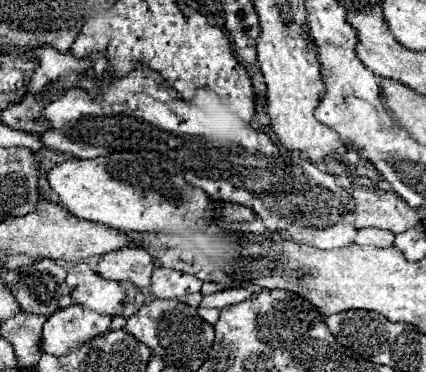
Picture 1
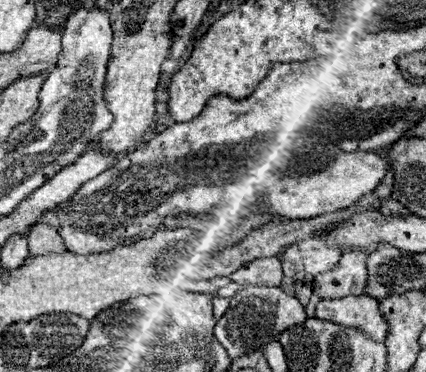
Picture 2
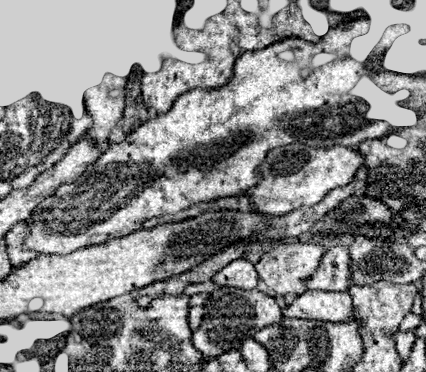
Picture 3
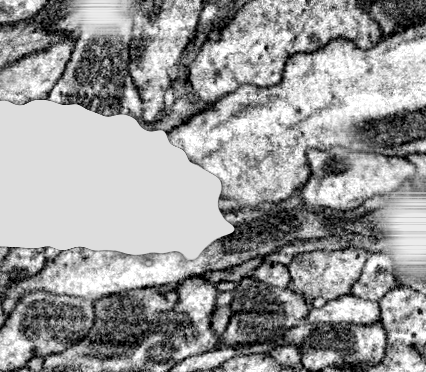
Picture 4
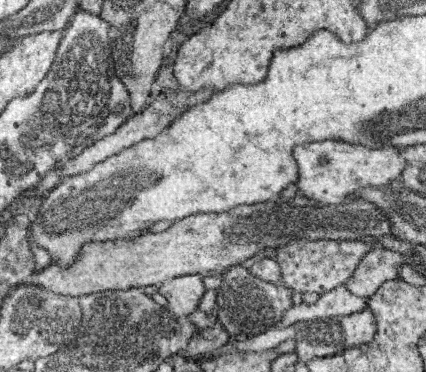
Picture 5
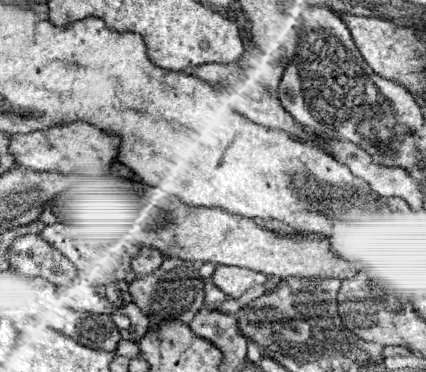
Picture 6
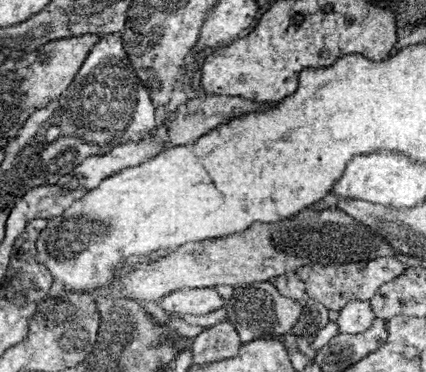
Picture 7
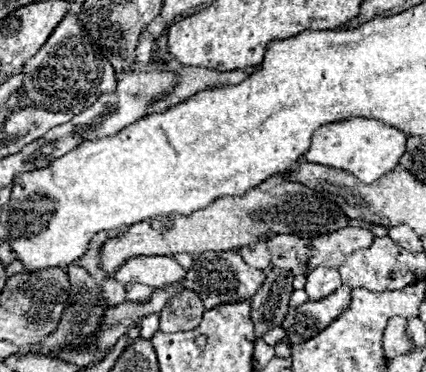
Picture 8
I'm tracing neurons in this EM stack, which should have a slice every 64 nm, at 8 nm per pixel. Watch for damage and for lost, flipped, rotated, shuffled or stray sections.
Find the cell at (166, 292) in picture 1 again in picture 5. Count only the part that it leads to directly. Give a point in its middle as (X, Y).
(269, 270)

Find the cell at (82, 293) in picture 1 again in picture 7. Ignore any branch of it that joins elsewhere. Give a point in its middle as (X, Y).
(416, 293)

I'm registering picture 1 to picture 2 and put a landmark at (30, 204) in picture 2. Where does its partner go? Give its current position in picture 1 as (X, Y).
(391, 197)

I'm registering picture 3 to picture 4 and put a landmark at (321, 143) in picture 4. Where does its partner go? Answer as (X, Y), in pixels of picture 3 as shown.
(277, 136)

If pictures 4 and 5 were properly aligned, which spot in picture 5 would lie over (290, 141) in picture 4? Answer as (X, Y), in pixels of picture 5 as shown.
(276, 139)

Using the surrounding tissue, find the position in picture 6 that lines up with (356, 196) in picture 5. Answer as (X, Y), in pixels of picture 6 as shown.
(65, 184)

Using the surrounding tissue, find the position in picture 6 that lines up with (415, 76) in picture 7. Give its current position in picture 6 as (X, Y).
(24, 40)

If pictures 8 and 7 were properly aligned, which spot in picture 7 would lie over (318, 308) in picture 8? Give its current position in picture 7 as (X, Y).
(354, 336)

